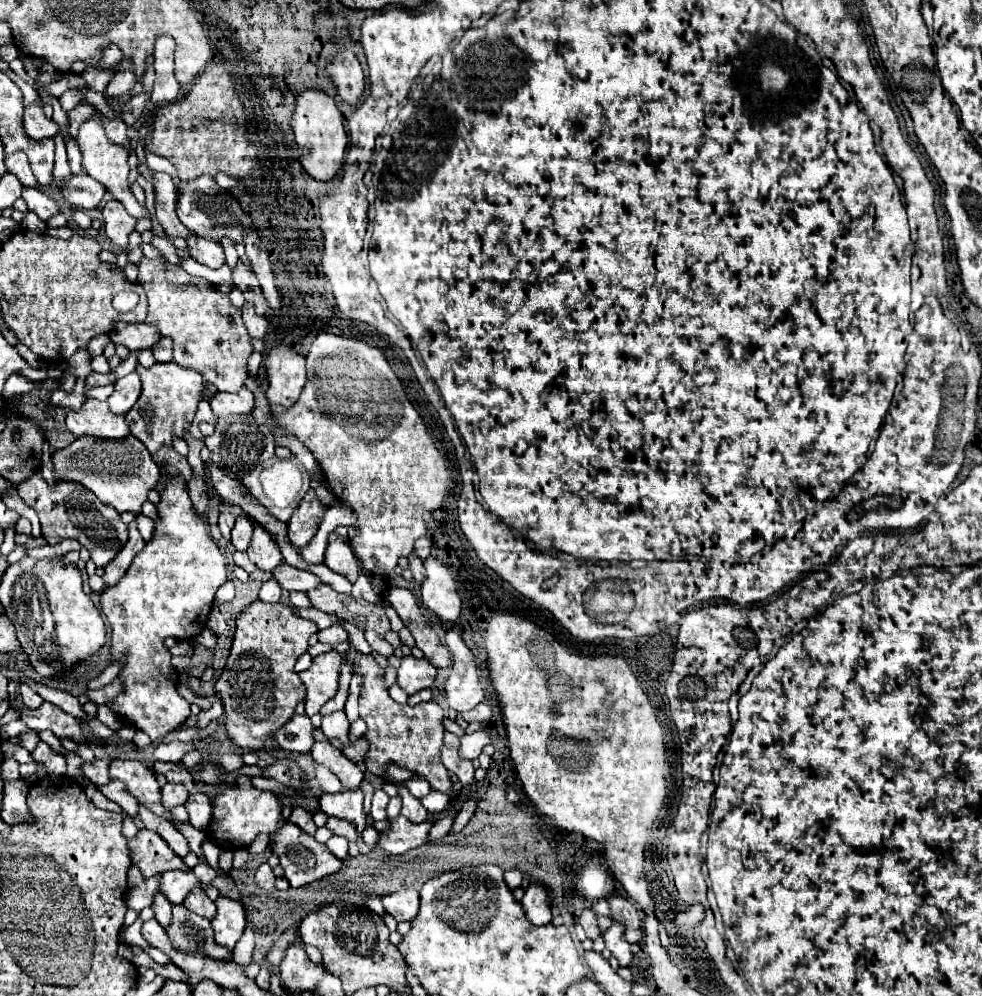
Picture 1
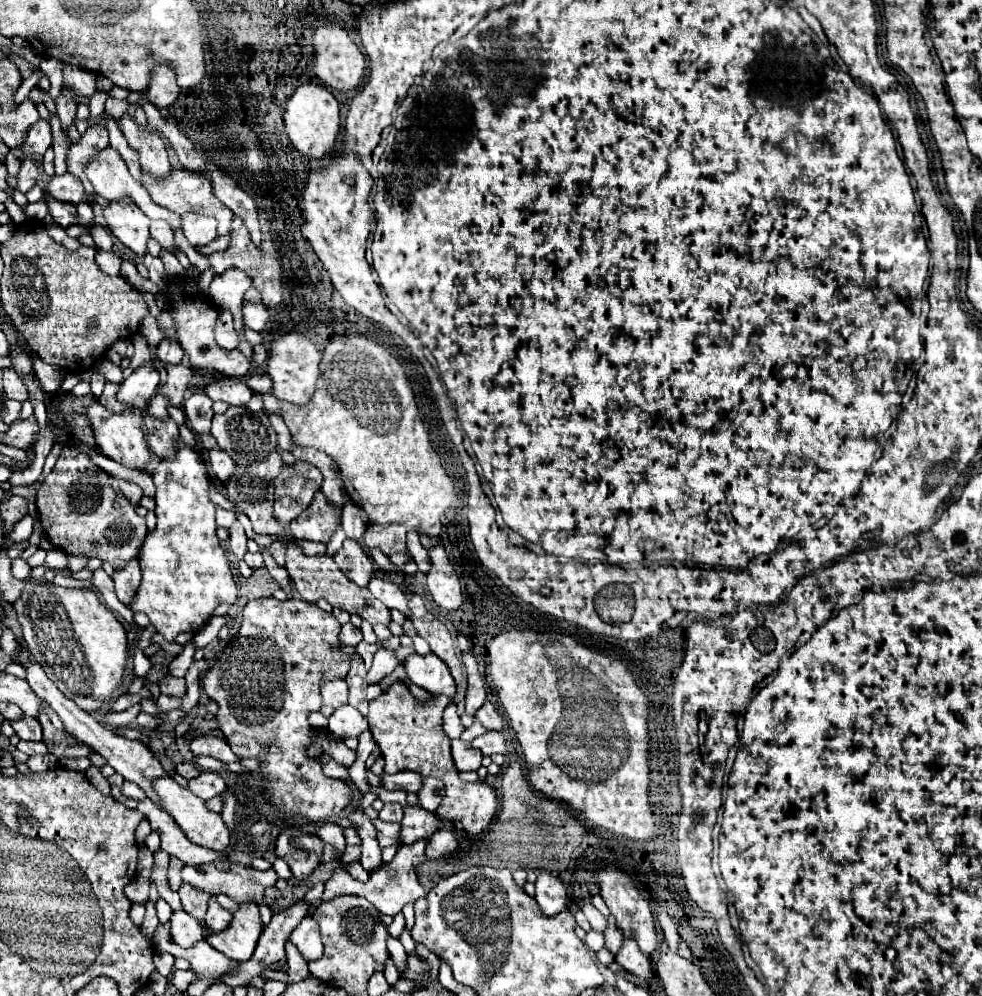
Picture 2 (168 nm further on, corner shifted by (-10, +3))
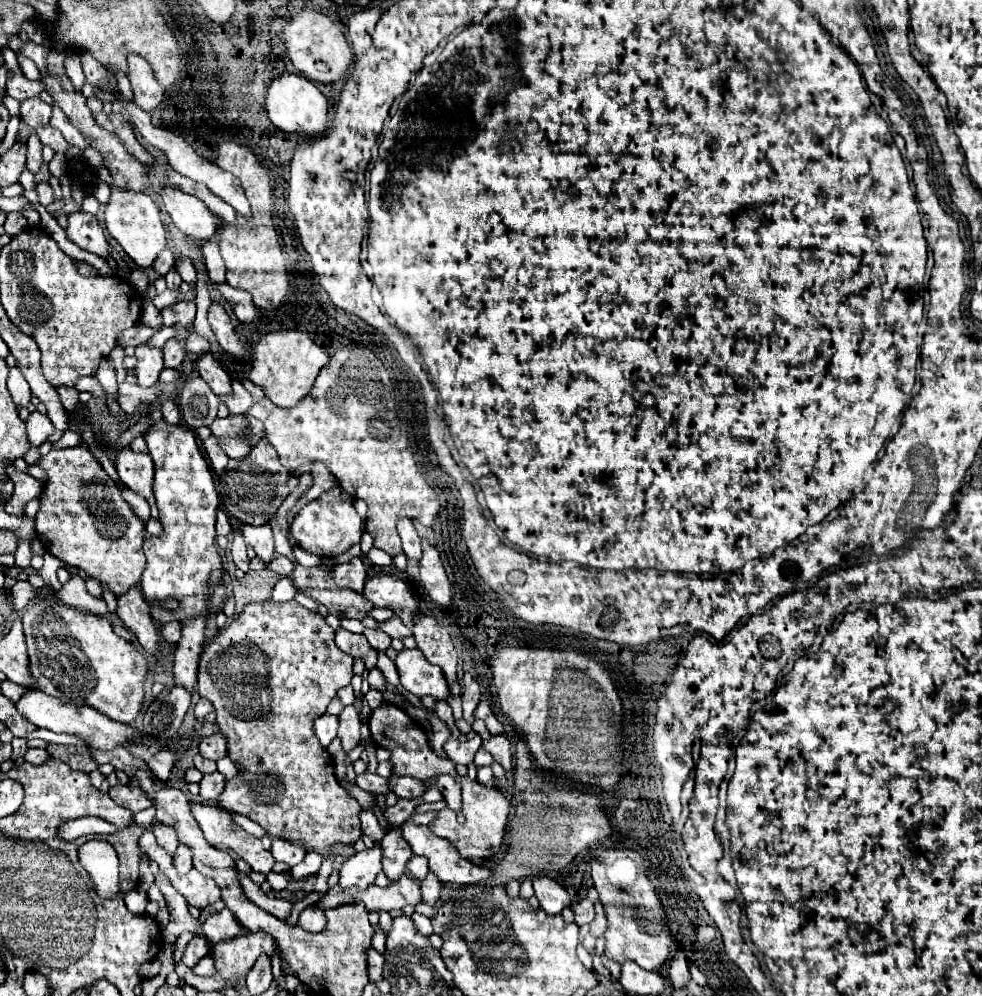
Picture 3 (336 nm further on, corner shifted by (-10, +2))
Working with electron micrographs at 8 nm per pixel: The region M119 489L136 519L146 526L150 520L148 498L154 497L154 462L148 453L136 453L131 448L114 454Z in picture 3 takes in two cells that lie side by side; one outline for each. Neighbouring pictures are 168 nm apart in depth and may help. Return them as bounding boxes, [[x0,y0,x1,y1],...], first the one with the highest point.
[[114,448,154,500],[115,481,150,526]]

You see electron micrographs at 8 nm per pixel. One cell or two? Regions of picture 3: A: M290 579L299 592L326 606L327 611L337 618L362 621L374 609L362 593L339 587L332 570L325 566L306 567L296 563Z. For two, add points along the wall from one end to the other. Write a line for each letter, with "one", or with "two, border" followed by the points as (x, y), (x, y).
A: one

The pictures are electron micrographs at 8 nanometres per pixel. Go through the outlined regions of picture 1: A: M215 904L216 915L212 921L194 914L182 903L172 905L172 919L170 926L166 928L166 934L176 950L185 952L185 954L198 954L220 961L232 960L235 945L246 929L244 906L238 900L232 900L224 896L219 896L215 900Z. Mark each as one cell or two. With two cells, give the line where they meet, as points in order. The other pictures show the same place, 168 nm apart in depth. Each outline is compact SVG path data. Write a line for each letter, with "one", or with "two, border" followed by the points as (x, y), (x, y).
A: two, border (211, 921), (213, 940), (217, 944), (223, 945), (231, 953)

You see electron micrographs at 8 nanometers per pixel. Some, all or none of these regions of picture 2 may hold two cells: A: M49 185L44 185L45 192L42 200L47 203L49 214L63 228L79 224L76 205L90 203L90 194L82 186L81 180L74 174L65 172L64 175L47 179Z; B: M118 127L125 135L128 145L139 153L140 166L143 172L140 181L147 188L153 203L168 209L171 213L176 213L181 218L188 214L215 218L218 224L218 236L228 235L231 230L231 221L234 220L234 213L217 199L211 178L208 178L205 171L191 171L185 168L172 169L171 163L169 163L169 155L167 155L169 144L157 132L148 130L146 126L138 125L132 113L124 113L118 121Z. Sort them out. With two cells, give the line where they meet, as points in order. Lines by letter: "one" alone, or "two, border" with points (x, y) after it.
A: two, border (45, 190), (58, 200), (71, 202), (75, 206)
B: two, border (172, 169), (166, 177), (160, 180), (143, 173)

